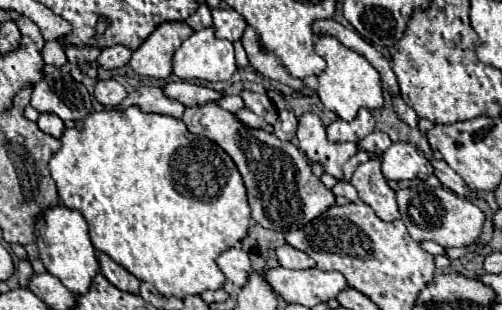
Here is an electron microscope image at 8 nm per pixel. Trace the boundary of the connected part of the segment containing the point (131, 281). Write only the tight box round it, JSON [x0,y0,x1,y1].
[98,254,140,294]

